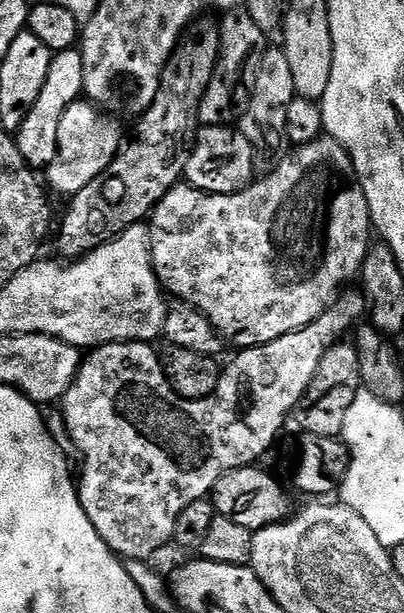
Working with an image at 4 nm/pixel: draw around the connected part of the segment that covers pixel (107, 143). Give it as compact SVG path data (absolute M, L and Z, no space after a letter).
M79 98L68 110L64 110L64 118L60 118L60 138L56 158L45 169L44 176L49 187L59 192L63 198L69 198L84 190L92 178L96 178L114 161L123 147L122 132L113 115L99 110L95 105Z

